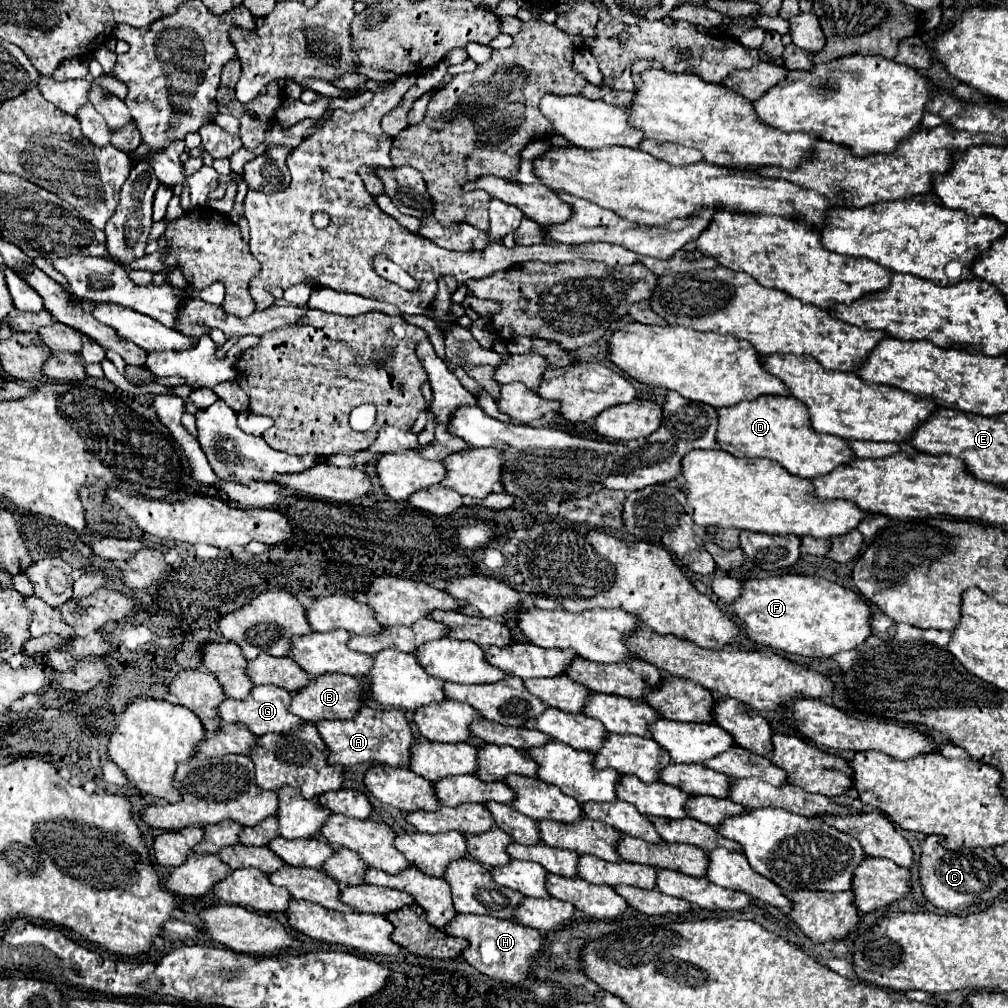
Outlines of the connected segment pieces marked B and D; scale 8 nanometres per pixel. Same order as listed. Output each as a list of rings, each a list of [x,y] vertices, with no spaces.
[[[324,674],[314,678],[306,688],[302,688],[300,692],[296,692],[292,696],[292,704],[290,704],[290,712],[304,718],[306,722],[320,722],[320,720],[336,720],[336,718],[352,718],[356,716],[358,708],[364,706],[364,702],[368,700],[368,692],[370,692],[370,684],[364,678],[356,678],[356,676],[342,676],[342,674]]]
[[[760,396],[752,402],[740,402],[718,410],[718,446],[740,458],[768,458],[796,476],[826,476],[836,466],[852,462],[854,452],[848,440],[812,432],[808,410],[792,396]]]

